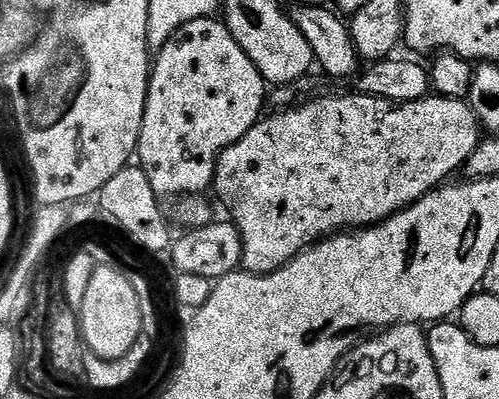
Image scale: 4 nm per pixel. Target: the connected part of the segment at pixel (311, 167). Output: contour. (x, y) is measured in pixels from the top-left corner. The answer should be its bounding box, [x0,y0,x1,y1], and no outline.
[214,94,482,276]

